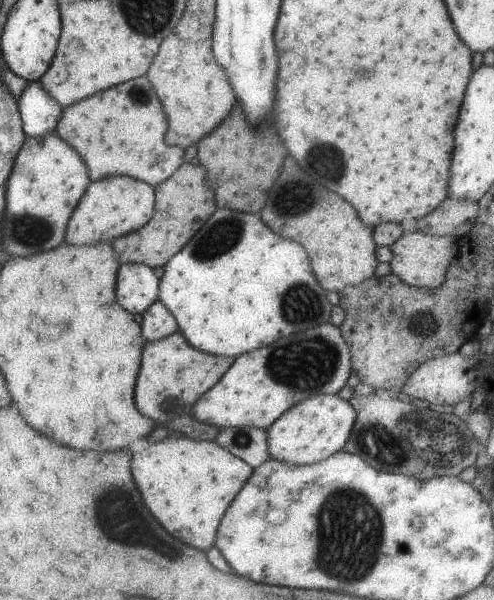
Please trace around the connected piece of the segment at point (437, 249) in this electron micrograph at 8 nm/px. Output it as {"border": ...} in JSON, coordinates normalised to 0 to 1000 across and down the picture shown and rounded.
{"border":[[[848,385],[812,390],[785,408],[796,423],[787,437],[791,455],[842,480],[887,480],[897,472],[909,437],[927,420],[923,400],[913,393],[874,393]]]}

